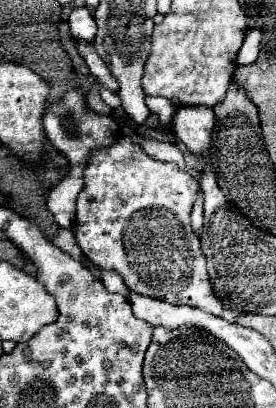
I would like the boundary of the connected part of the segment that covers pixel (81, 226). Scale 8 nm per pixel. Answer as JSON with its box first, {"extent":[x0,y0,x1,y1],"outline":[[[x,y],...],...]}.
{"extent":[72,135,242,321],"outline":[[[120,135],[116,143],[110,147],[102,147],[92,151],[84,189],[78,195],[76,221],[72,225],[72,233],[84,251],[84,255],[102,271],[116,271],[124,283],[138,295],[148,295],[172,305],[188,305],[220,315],[226,321],[236,321],[242,311],[228,309],[214,295],[208,279],[206,257],[200,251],[200,237],[190,227],[190,211],[200,193],[198,181],[180,169],[174,163],[164,163],[152,159],[144,149]]]}

